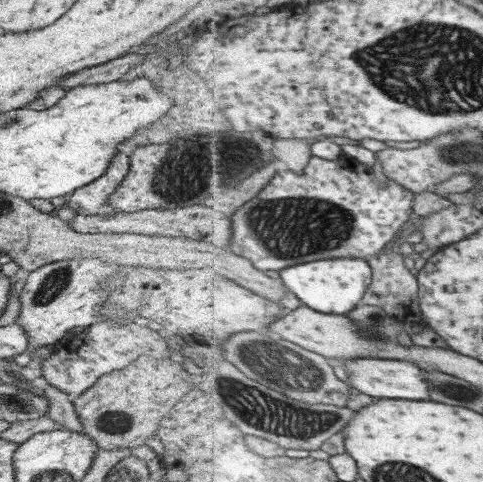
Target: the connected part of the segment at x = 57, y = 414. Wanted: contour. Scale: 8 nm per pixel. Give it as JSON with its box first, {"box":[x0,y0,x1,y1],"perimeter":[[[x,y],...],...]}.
{"box":[42,384,81,433],"perimeter":[[[49,384],[42,391],[43,396],[48,402],[46,415],[51,420],[54,420],[54,422],[60,424],[61,429],[71,430],[77,433],[81,432],[81,423],[76,415],[73,404],[67,400],[66,394]]]}

